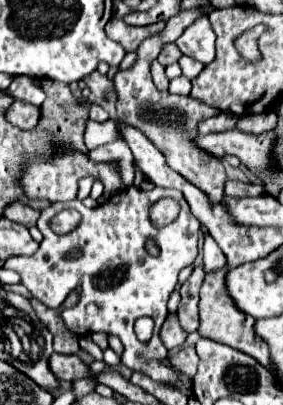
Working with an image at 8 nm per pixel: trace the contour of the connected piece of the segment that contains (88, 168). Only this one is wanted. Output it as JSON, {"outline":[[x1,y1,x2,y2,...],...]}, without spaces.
{"outline":[[64,152,52,156,50,160,36,160,32,164,26,164,26,174,20,180,20,186,30,198,48,198,50,202,74,200,78,194,78,182,84,176,94,176,102,180,104,200,108,200,120,188,124,188,124,184,120,184,120,176,116,176,116,168,108,168,108,164,92,164,92,160,88,160,88,156,80,152]]}

